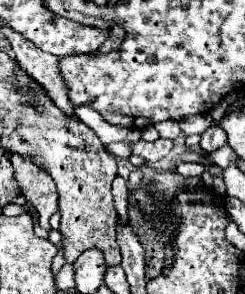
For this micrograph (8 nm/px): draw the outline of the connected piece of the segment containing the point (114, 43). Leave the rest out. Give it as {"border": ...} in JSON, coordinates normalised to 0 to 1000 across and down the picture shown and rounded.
{"border":[[[469,85],[457,95],[453,109],[457,116],[441,129],[441,136],[433,136],[433,143],[424,143],[424,150],[416,150],[404,170],[380,180],[380,187],[441,180],[490,160],[510,122],[506,99],[486,85]]]}

